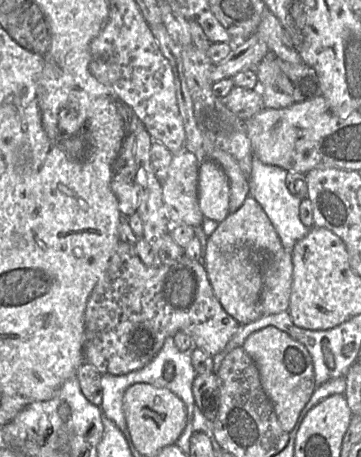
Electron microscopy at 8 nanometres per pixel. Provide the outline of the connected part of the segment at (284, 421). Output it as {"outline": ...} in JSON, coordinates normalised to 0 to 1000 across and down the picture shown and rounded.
{"outline":[[[756,713],[693,731],[673,751],[673,764],[715,805],[726,849],[753,882],[773,928],[787,943],[803,947],[875,849],[867,792],[853,766]]]}

